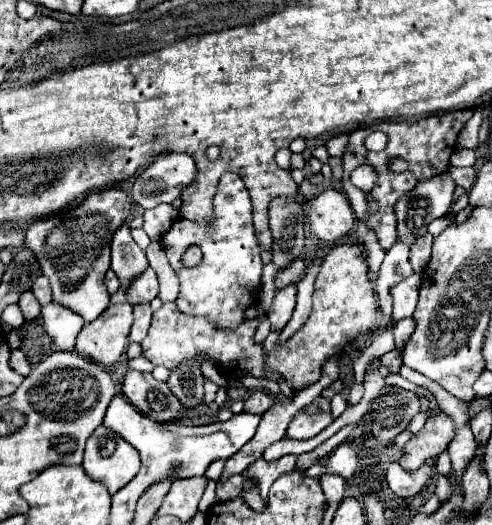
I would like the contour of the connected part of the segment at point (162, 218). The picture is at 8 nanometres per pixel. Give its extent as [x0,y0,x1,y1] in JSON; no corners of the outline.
[143,204,179,240]

